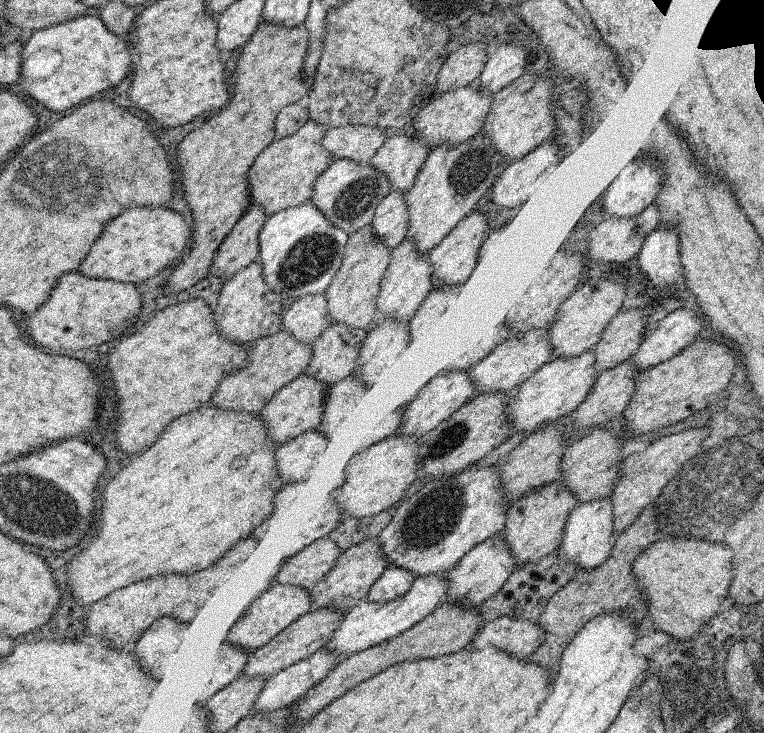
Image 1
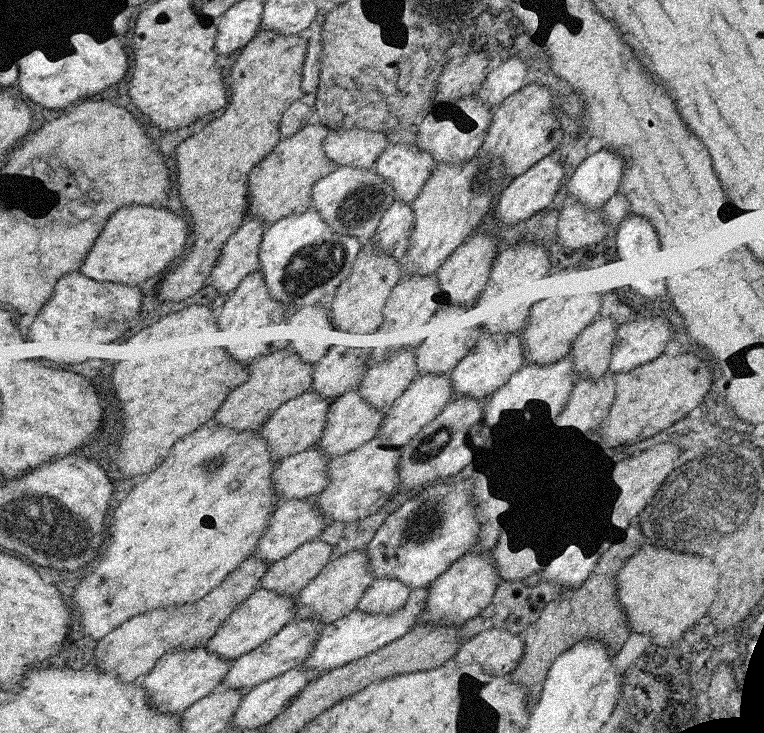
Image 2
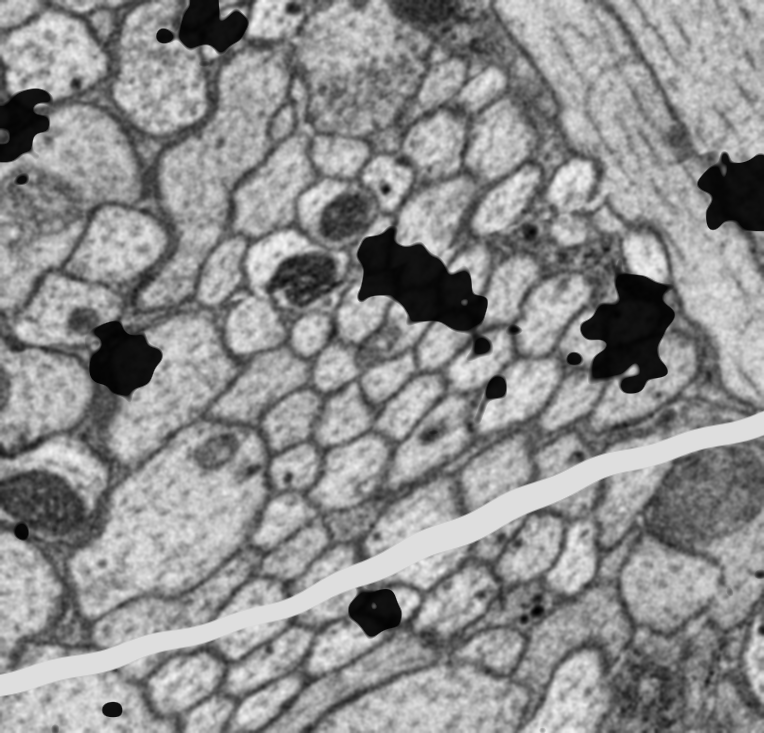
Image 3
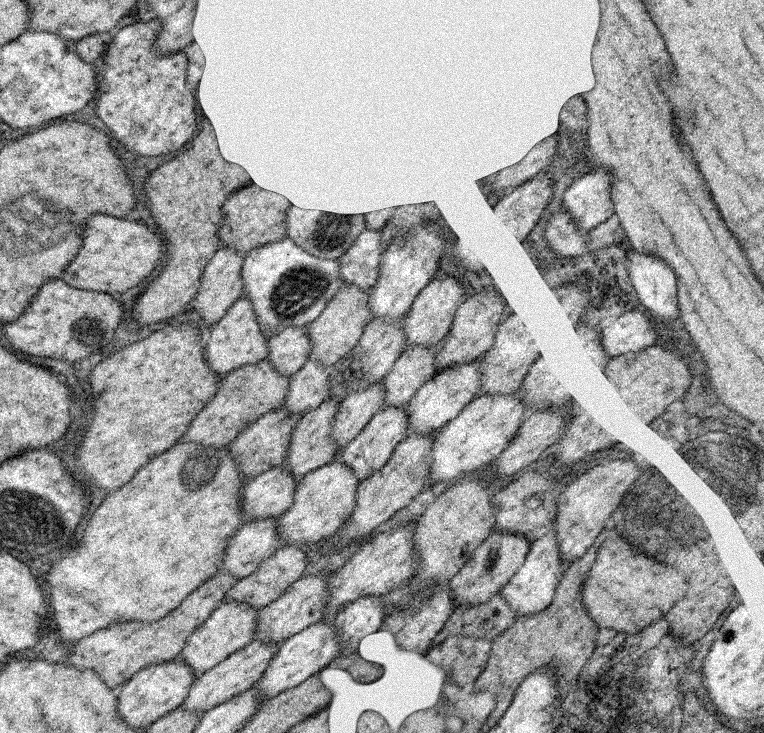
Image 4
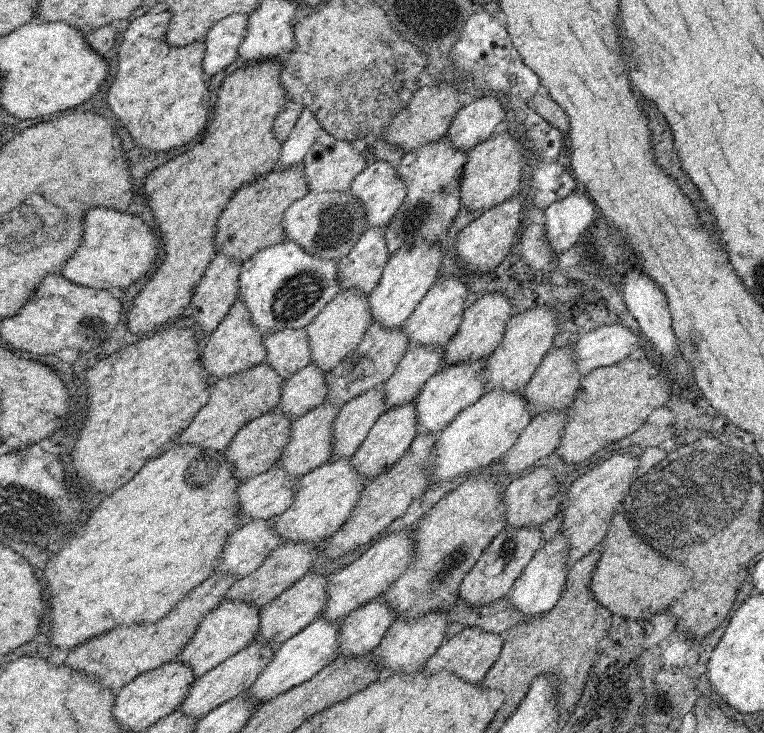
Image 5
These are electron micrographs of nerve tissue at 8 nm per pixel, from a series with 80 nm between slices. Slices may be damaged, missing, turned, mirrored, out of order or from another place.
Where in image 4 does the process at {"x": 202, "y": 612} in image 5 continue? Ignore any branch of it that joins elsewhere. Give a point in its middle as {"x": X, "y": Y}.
{"x": 116, "y": 654}

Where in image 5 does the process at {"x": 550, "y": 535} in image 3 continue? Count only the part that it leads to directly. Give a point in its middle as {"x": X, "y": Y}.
{"x": 493, "y": 578}

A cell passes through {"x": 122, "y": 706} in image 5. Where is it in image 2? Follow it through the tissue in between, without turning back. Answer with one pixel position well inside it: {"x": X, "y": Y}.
{"x": 182, "y": 679}

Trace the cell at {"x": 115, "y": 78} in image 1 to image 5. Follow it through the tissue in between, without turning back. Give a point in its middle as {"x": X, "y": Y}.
{"x": 47, "y": 67}

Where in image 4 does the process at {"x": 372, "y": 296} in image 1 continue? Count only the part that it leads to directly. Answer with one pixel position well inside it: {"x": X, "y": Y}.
{"x": 340, "y": 329}

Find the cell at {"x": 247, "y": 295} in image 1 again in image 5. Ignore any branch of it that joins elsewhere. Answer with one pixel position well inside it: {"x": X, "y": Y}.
{"x": 235, "y": 347}

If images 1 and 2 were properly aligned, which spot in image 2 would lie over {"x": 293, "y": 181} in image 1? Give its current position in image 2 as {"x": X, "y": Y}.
{"x": 301, "y": 182}

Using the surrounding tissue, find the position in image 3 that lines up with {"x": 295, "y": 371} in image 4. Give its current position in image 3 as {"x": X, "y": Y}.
{"x": 308, "y": 359}

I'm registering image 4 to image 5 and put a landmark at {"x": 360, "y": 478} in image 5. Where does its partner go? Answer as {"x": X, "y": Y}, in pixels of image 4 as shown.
{"x": 345, "y": 489}

